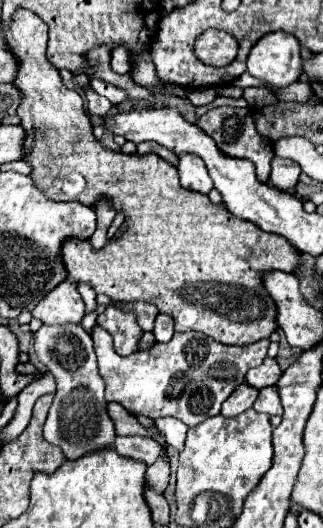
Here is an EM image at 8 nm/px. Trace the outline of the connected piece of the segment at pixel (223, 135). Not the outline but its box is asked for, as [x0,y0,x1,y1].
[196,108,274,182]

